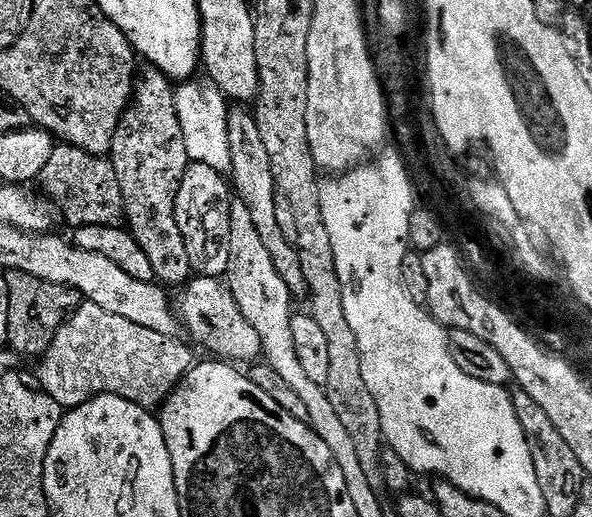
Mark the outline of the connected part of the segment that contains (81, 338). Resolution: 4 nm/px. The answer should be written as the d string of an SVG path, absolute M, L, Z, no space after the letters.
M83 301L78 311L69 315L56 332L52 344L45 354L41 355L39 362L42 363L38 366L37 385L45 394L52 396L56 404L64 408L83 406L101 394L115 394L118 398L154 412L178 387L182 377L196 365L196 357L194 358L193 352L178 338L169 338L160 332L152 332L152 328L140 328L140 324L132 324L132 320L116 316L113 312L100 308L100 304Z

